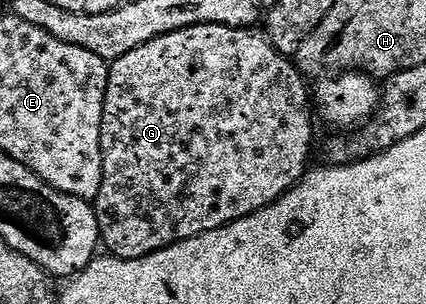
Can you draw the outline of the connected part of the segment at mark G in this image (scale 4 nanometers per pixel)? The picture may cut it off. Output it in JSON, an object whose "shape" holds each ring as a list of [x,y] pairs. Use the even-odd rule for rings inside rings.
{"shape":[[[189,26],[171,34],[160,36],[124,56],[113,59],[110,66],[110,79],[104,100],[104,120],[102,121],[102,221],[110,222],[110,226],[122,226],[122,230],[106,230],[101,238],[110,238],[110,245],[105,248],[115,258],[147,258],[166,245],[183,242],[204,234],[207,230],[215,230],[227,226],[271,206],[282,197],[295,182],[303,178],[308,169],[306,161],[310,158],[310,145],[314,142],[314,130],[306,119],[306,110],[298,106],[298,94],[294,91],[294,74],[296,70],[290,66],[285,57],[279,54],[261,33],[253,29],[233,30],[227,26]]]}

